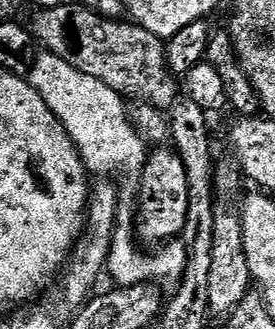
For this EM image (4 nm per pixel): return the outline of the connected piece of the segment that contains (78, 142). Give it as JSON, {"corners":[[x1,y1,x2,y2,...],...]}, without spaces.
{"corners":[[46,51,40,52,32,61,29,80,41,99,45,99,51,114,67,128,67,134,71,136,71,141,79,150,79,158,88,170,92,174,103,173,99,175,120,173,124,177,123,189,121,185,118,190,115,233,111,236,106,276,111,276,119,287,143,283,178,284,187,266,187,248,180,238,164,242,152,252,154,255,143,254,144,250,137,244,137,182,143,175,143,164,148,159,149,149,131,124,129,111,123,107,124,98,113,91,113,87,105,87,105,83,93,79,93,75,85,75,77,71,77,67,69,67,65,59,57,59,57,55]]}

